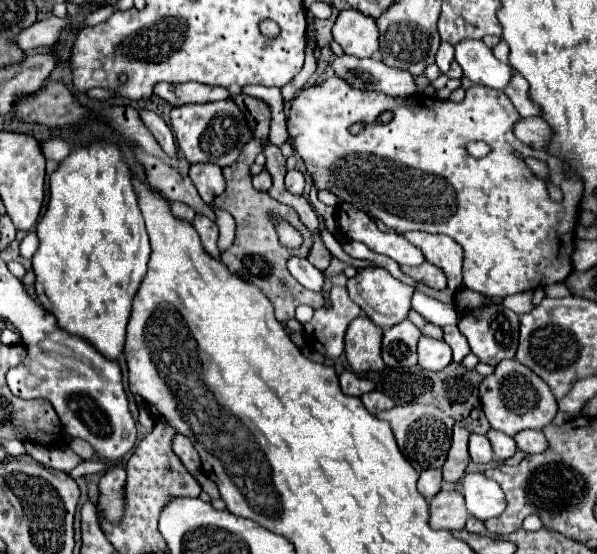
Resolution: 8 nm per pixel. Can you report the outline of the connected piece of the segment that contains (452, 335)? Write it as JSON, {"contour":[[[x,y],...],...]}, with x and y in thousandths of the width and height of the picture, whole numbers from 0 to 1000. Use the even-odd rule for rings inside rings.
{"contour":[[[745,588],[742,599],[745,599],[742,614],[745,614],[745,617],[755,625],[755,632],[759,632],[759,653],[772,653],[772,650],[789,635],[779,606],[769,599],[765,588]]]}

